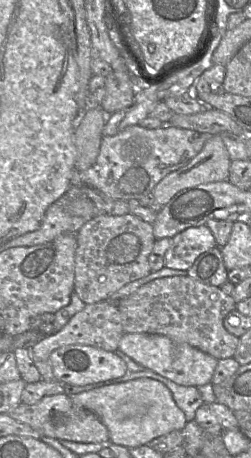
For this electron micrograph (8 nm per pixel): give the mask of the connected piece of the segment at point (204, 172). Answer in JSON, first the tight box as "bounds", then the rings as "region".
{"bounds":[153,134,231,212],"region":[[[219,134],[208,137],[202,150],[185,166],[169,173],[153,189],[153,210],[159,212],[177,193],[211,182],[226,181],[231,159]]]}

